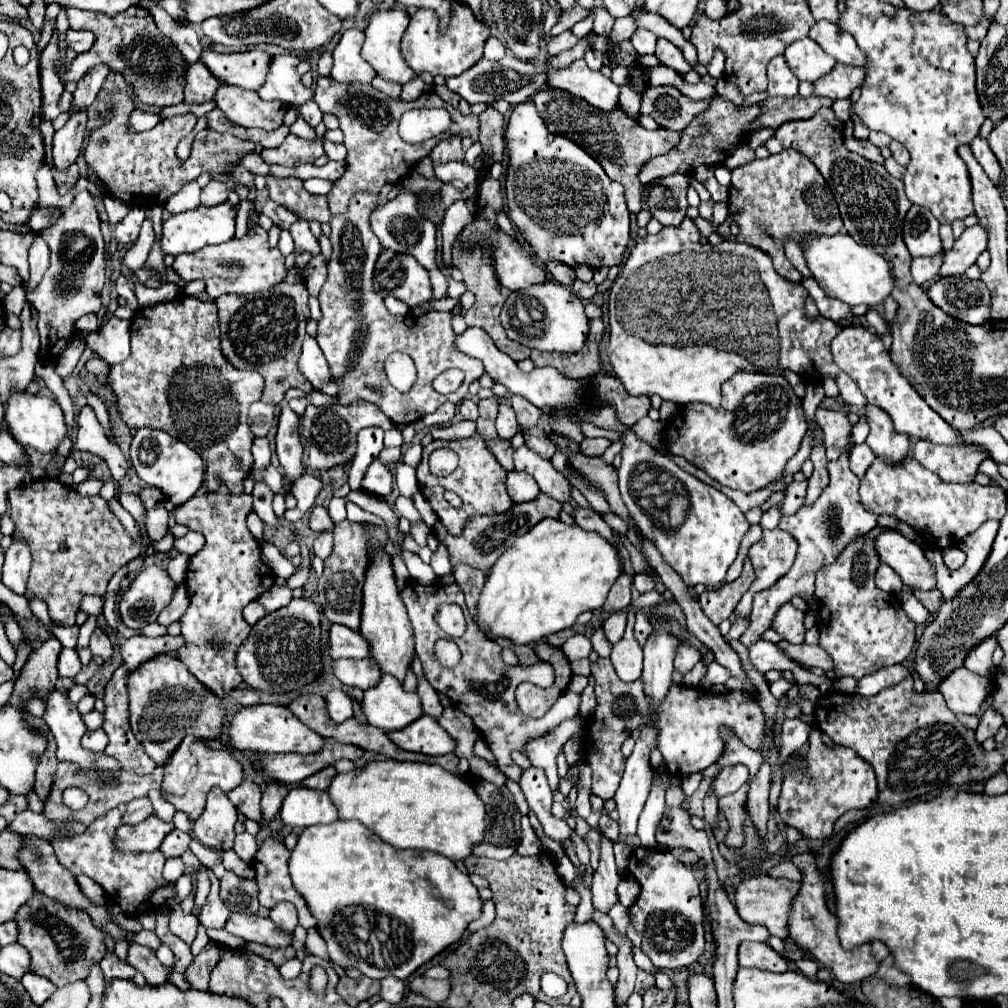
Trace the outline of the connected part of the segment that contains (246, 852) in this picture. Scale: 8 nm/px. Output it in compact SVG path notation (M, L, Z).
M246 831L240 833L240 835L236 835L236 839L234 839L234 851L238 853L240 859L244 859L244 861L250 863L254 859L256 851L258 851L256 837L250 835L250 833L246 833Z

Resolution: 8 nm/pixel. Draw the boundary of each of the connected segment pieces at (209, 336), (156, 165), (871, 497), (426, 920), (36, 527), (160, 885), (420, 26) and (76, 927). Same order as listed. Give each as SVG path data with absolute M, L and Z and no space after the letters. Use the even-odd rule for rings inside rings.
M178 295L170 303L160 303L154 307L138 309L132 319L132 353L126 361L110 367L110 385L116 395L118 413L124 423L132 429L152 427L170 433L172 437L184 441L190 449L196 449L204 463L204 483L208 493L218 491L220 481L226 483L230 495L244 493L244 481L254 467L252 441L254 435L248 427L248 407L260 401L264 379L256 371L240 371L232 367L220 351L220 329L214 303L204 303L198 297ZM234 457L240 457L240 469L234 467Z
M116 89L110 95L110 113L106 117L106 123L96 127L84 147L84 159L88 167L96 173L106 193L114 199L120 199L128 205L140 205L140 207L156 207L164 205L168 197L172 197L184 183L196 179L196 171L186 171L184 161L176 157L176 145L184 137L184 133L190 133L197 123L198 118L193 113L177 115L165 118L150 131L132 133L128 119L134 111L132 95L124 89Z
M912 457L904 459L896 467L876 459L860 481L860 499L876 515L888 513L888 515L894 515L894 517L906 521L916 533L920 533L926 541L934 543L940 549L958 545L960 539L974 533L984 521L988 521L988 519L1000 521L1006 513L1006 493L1004 493L1002 487L998 487L998 485L978 485L978 483L958 483L958 485L944 483L942 479L938 479L938 475L934 475L932 471L926 471L926 467L918 465L916 459L912 459Z
M334 821L330 825L312 825L308 829L304 829L298 837L298 843L288 859L288 867L290 867L290 877L292 883L296 887L296 891L306 899L310 913L314 915L316 929L322 935L322 939L328 945L328 957L330 961L334 961L336 965L340 965L342 969L358 969L362 975L370 977L370 979L384 979L386 975L394 975L398 979L406 979L408 975L412 975L420 965L424 965L426 961L430 961L436 953L440 953L442 949L446 949L448 945L452 945L454 941L458 941L464 933L464 929L468 927L470 921L480 917L480 897L478 897L478 889L472 885L472 881L468 879L466 873L462 873L460 869L456 869L456 865L440 855L432 851L418 851L418 849L394 849L390 845L386 845L384 841L380 841L374 833L370 833L362 823L358 821Z
M36 479L32 485L22 485L8 493L10 501L10 517L16 523L16 533L20 533L32 551L32 569L30 579L26 587L26 599L42 599L48 605L50 617L60 625L74 625L76 613L80 609L80 601L86 595L98 595L102 597L106 593L106 585L112 579L112 575L128 561L136 559L142 549L148 547L146 539L142 545L134 543L116 515L112 513L110 505L100 497L82 497L72 487L68 489L56 479Z
M124 805L108 811L106 815L98 817L82 835L66 837L66 839L54 839L52 847L58 857L58 861L72 871L74 875L84 873L90 879L94 879L110 897L114 899L126 899L128 903L136 903L142 909L154 905L154 907L168 907L170 909L170 931L180 937L184 943L192 945L196 939L196 929L198 929L198 919L194 915L184 915L180 911L180 903L172 899L174 895L174 883L164 881L160 875L160 869L164 867L164 855L160 851L154 853L118 853L112 845L112 835L114 831L122 825L122 815L124 815Z
M456 5L452 13L450 27L446 35L438 33L438 19L434 11L430 9L418 9L410 17L410 25L404 33L402 39L402 55L406 63L416 71L416 73L430 73L430 75L444 75L444 77L454 77L460 75L462 71L468 71L478 59L482 59L484 53L484 43L490 37L490 29L482 23L476 21L470 7L466 5Z
M38 891L18 909L14 921L18 923L18 943L30 953L30 971L50 979L56 987L86 979L88 967L98 963L106 953L102 931L90 923L84 911L62 907L62 903L54 903L54 899Z

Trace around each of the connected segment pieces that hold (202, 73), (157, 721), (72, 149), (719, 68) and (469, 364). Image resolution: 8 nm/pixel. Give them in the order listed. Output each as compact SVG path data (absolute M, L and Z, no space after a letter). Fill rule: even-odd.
M198 61L188 65L184 75L184 103L202 105L206 101L212 101L218 85L222 83L212 77L212 73L206 69L204 63Z
M156 655L142 663L128 677L130 691L130 727L144 751L156 761L166 763L186 733L200 739L216 739L226 717L222 703L206 689L174 655Z
M72 111L68 123L54 133L54 165L66 169L80 153L86 131L86 111Z
M716 53L716 55L714 55L714 59L712 59L710 67L708 67L708 73L710 73L710 77L714 77L714 79L720 79L720 77L724 75L724 55L722 55L722 53Z
M356 193L350 201L348 213L330 219L330 227L332 227L330 241L332 241L334 253L332 253L332 259L328 261L328 279L322 285L322 291L318 295L324 317L318 323L316 341L324 357L328 359L332 377L342 379L342 389L338 393L340 405L348 405L352 401L364 399L378 405L382 411L386 411L386 415L396 425L408 425L432 413L448 399L452 403L460 403L468 393L468 385L480 379L480 375L484 373L484 367L478 359L468 357L454 347L450 313L430 311L420 317L410 317L410 315L396 317L388 313L384 299L378 293L374 293L372 271L382 249L374 231L370 231L370 213L376 203L378 203L378 195ZM410 319L412 319L412 327L410 327ZM394 351L408 353L418 371L416 383L406 393L396 391L388 383L388 377L384 373L384 361ZM450 367L462 369L466 377L462 385L456 389L456 393L440 395L434 391L432 381ZM370 383L374 385L374 389L366 387Z

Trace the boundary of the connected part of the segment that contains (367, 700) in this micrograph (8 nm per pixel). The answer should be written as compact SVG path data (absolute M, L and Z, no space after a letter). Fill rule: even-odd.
M382 675L376 687L366 689L360 707L366 721L384 731L402 729L424 715L418 693L404 691L392 675Z

